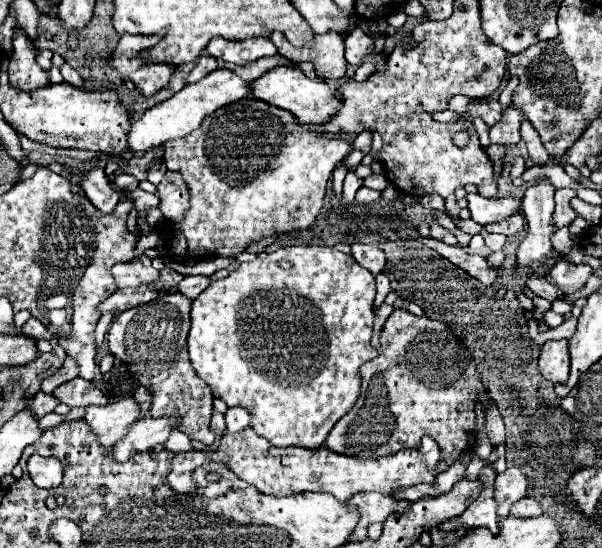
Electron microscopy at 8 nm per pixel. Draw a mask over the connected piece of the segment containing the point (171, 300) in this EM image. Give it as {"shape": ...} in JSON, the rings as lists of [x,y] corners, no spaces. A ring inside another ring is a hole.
{"shape":[[[162,294],[160,298],[122,312],[108,330],[108,348],[114,356],[128,364],[130,372],[136,374],[138,382],[152,392],[150,416],[176,416],[178,428],[194,440],[204,444],[214,442],[214,434],[208,430],[212,416],[214,396],[206,382],[202,382],[196,372],[192,372],[186,336],[188,336],[188,314],[192,300],[184,294]],[[176,316],[178,316],[178,336],[176,336]]]}

